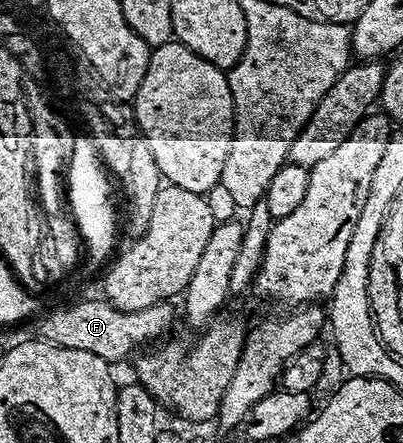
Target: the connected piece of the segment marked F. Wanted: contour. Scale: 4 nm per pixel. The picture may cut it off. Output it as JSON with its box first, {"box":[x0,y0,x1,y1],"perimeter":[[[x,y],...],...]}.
{"box":[39,299,173,363],"perimeter":[[[106,299],[98,302],[77,300],[73,304],[66,306],[65,309],[56,309],[53,313],[46,314],[40,321],[39,336],[58,347],[90,351],[98,355],[98,359],[109,363],[124,361],[128,356],[131,358],[137,350],[144,347],[139,345],[144,345],[147,341],[159,342],[161,340],[159,337],[172,325],[173,306],[168,303],[129,313],[116,309]]]}

